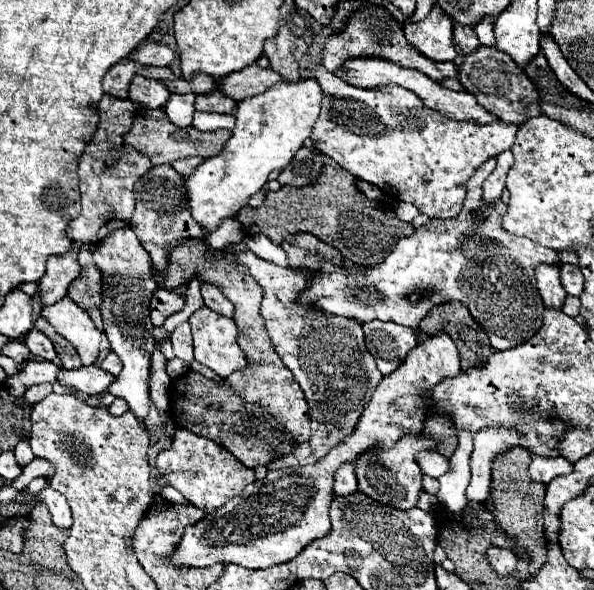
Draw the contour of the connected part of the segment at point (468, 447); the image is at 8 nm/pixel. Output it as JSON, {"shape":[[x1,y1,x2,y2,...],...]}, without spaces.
{"shape":[[457,429,457,439,457,448,449,459,451,469,443,477,438,478,440,488,439,493,437,493,437,499,449,511,461,511,467,505,466,489,470,482,470,456,473,451,473,433]]}

